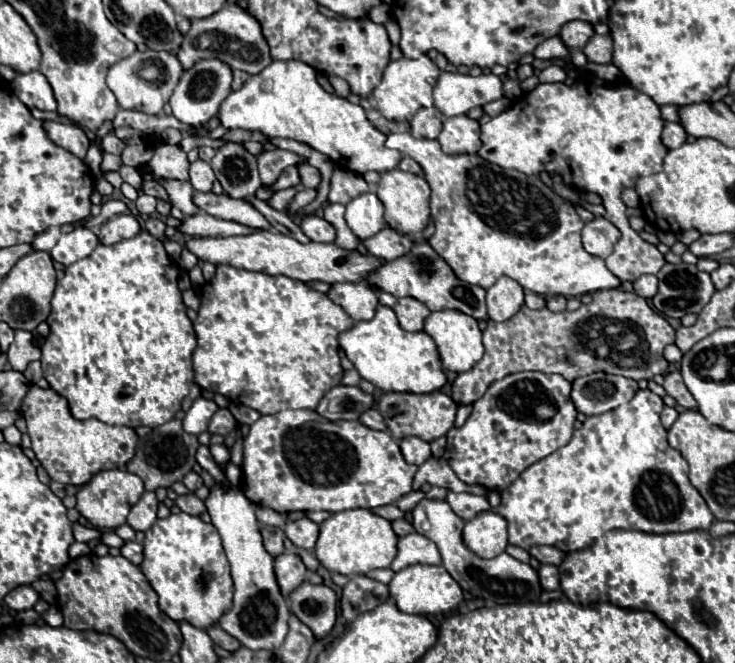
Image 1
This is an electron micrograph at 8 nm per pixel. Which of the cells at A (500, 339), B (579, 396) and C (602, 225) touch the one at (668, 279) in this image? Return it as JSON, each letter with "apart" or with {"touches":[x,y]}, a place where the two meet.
{"A":{"touches":[657,311]},"B":"apart","C":"apart"}

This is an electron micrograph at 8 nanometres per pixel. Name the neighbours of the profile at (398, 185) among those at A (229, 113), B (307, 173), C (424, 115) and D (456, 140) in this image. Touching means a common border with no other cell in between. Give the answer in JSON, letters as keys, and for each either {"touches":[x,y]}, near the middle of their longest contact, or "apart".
{"A":{"touches":[389,169]},"B":"apart","C":"apart","D":"apart"}

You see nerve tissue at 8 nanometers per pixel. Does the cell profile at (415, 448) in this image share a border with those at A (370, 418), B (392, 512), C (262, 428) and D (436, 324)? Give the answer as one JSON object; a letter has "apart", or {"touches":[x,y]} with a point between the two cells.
{"A":"apart","B":"apart","C":{"touches":[404,457]},"D":"apart"}

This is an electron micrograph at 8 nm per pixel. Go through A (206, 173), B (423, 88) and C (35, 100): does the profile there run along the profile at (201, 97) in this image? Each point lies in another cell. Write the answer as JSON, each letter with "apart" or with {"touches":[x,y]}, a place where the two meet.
{"A":"apart","B":"apart","C":"apart"}

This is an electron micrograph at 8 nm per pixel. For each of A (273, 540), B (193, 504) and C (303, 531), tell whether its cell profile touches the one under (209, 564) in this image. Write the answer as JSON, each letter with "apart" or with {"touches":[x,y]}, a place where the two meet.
{"A":"apart","B":{"touches":[190,514]},"C":"apart"}

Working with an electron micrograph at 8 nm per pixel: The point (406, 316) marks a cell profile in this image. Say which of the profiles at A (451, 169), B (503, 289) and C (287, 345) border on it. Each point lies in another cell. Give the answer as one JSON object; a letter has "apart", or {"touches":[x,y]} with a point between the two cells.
{"A":"apart","B":"apart","C":"apart"}

